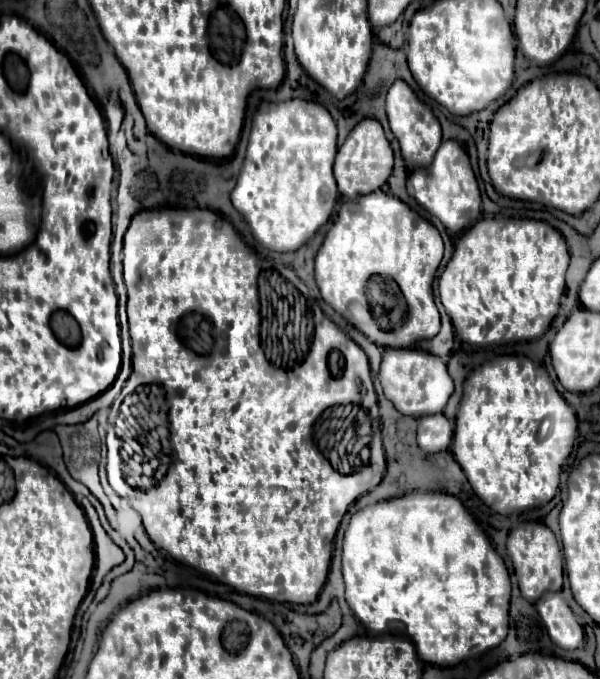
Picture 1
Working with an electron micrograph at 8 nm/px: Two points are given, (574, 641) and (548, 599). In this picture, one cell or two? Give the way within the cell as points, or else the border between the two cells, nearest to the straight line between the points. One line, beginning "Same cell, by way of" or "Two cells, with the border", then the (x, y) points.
Same cell, by way of (555, 610)

